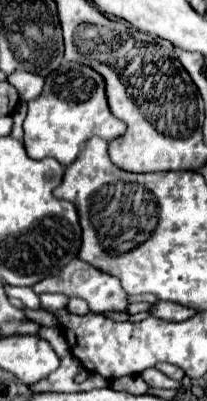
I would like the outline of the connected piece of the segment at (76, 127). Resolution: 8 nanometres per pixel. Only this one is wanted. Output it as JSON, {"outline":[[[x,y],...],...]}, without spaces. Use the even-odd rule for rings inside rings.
{"outline":[[[69,64],[45,78],[45,88],[39,98],[29,102],[27,118],[23,122],[25,130],[25,150],[33,160],[55,158],[59,164],[69,166],[83,144],[99,136],[103,140],[113,140],[125,132],[125,124],[109,114],[109,106],[105,102],[105,82],[89,66]]]}

